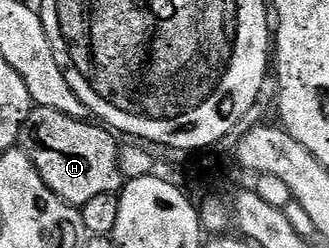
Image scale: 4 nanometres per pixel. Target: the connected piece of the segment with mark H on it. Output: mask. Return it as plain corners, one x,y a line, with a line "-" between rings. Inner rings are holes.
35,106
24,128
24,147
30,152
40,177
48,189
52,189
52,193
75,209
81,209
85,203
92,201
92,197
121,192
124,176
120,143
117,141
105,126
73,119
47,107
-
54,139
62,139
62,143
54,143

